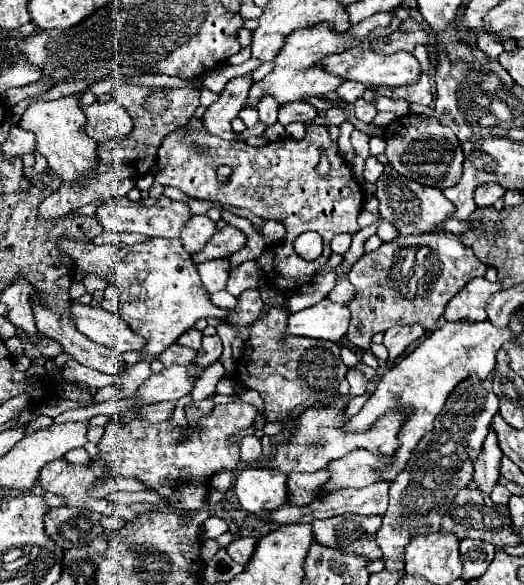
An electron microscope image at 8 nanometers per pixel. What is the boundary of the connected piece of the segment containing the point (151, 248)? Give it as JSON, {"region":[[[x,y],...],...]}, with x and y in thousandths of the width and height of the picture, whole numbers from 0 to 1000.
{"region":[[[120,409],[116,429],[132,432],[147,443],[147,456],[162,463],[162,470],[193,470],[193,477],[208,480],[227,494],[227,525],[231,542],[261,566],[284,579],[277,590],[273,614],[258,624],[246,626],[235,644],[227,648],[231,667],[219,682],[250,679],[258,674],[261,655],[273,655],[288,641],[288,614],[303,610],[323,590],[330,590],[357,562],[365,562],[380,545],[410,542],[445,559],[475,559],[498,538],[502,515],[490,494],[464,497],[452,511],[448,528],[422,528],[403,518],[399,501],[391,497],[376,453],[368,450],[365,436],[349,426],[345,409],[281,409],[258,419],[197,419],[185,422],[177,415],[139,415],[135,409]]]}

